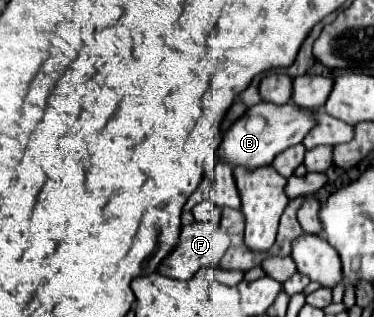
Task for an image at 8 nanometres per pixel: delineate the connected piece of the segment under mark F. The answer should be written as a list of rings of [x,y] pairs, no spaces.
[[[190,223],[182,227],[178,247],[160,263],[158,273],[174,279],[192,279],[202,267],[218,267],[230,237],[212,223]]]

